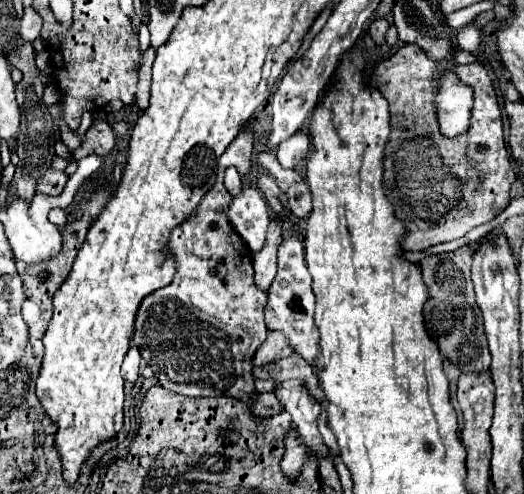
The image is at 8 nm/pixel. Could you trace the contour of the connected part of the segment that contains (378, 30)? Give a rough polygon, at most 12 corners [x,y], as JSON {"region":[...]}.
{"region":[[378,18],[370,24],[368,32],[376,46],[386,42],[390,22]]}

